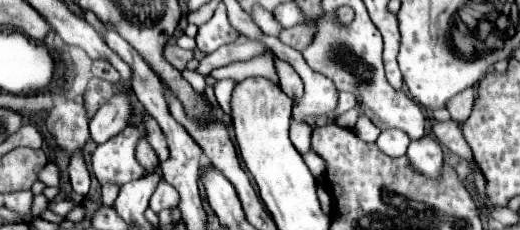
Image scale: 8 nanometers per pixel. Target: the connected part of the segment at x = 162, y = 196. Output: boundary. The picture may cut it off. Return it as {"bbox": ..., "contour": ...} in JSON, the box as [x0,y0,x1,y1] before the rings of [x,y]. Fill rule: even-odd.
{"bbox":[149,179,179,213],"contour":[[[165,179],[159,181],[151,201],[149,201],[149,207],[159,213],[161,209],[169,209],[169,207],[175,207],[179,203],[179,195],[177,195],[177,189],[173,185],[169,185]]]}

